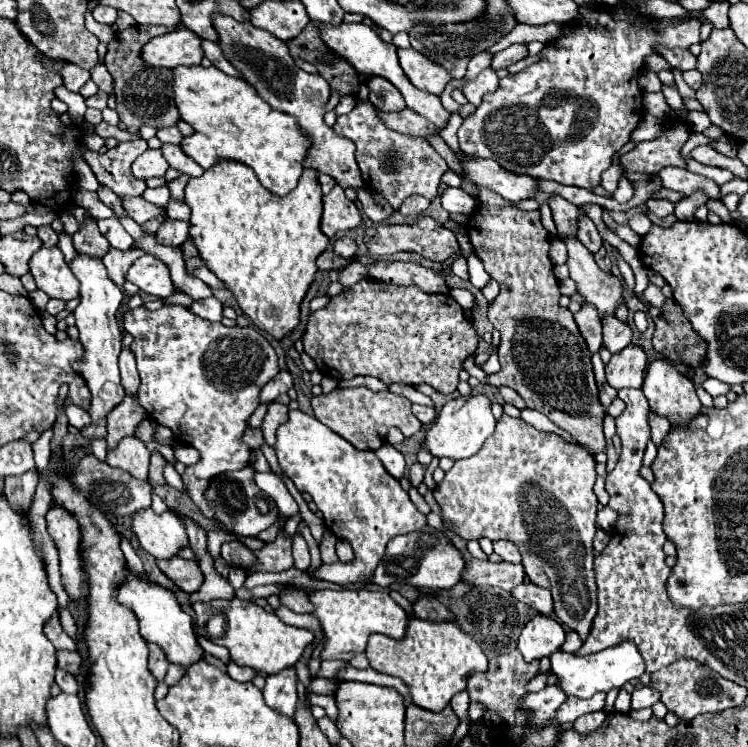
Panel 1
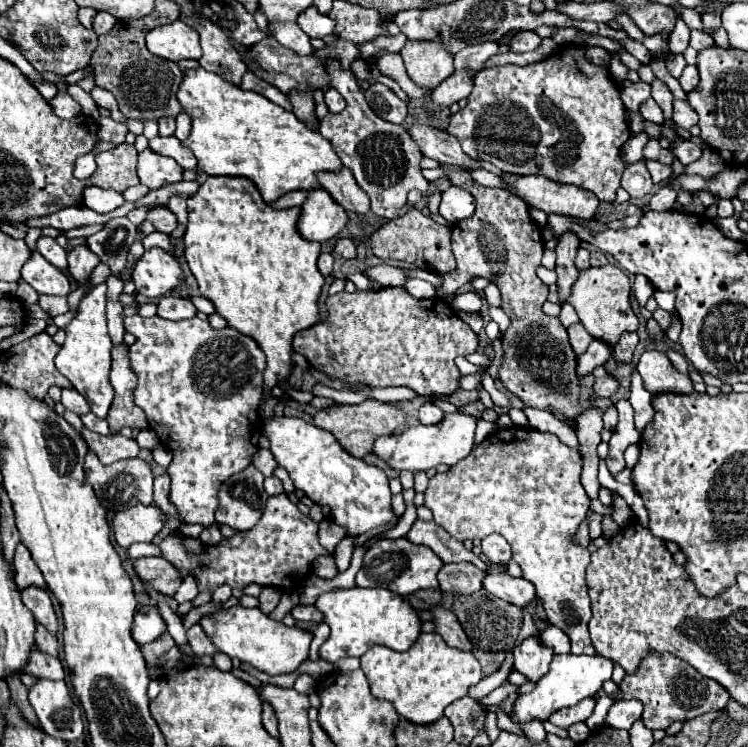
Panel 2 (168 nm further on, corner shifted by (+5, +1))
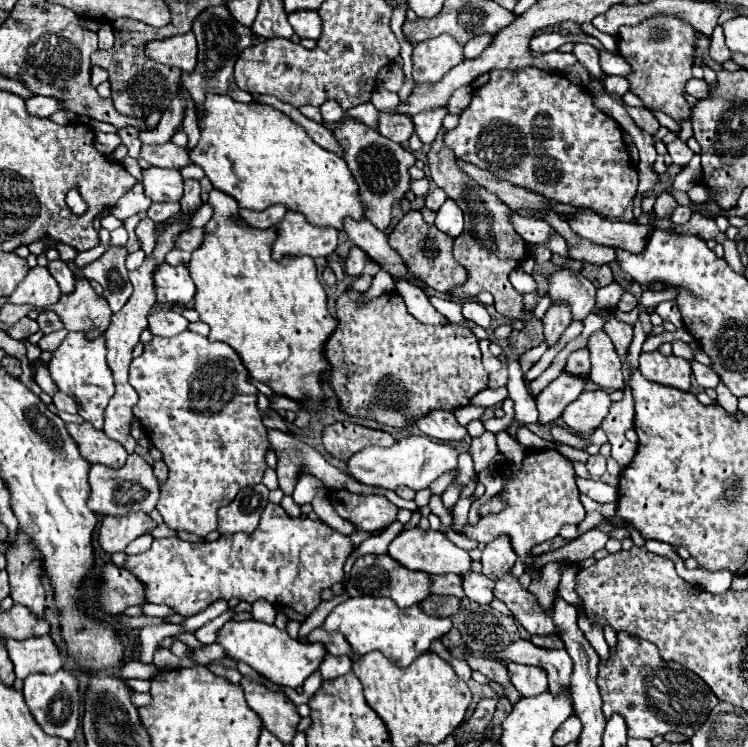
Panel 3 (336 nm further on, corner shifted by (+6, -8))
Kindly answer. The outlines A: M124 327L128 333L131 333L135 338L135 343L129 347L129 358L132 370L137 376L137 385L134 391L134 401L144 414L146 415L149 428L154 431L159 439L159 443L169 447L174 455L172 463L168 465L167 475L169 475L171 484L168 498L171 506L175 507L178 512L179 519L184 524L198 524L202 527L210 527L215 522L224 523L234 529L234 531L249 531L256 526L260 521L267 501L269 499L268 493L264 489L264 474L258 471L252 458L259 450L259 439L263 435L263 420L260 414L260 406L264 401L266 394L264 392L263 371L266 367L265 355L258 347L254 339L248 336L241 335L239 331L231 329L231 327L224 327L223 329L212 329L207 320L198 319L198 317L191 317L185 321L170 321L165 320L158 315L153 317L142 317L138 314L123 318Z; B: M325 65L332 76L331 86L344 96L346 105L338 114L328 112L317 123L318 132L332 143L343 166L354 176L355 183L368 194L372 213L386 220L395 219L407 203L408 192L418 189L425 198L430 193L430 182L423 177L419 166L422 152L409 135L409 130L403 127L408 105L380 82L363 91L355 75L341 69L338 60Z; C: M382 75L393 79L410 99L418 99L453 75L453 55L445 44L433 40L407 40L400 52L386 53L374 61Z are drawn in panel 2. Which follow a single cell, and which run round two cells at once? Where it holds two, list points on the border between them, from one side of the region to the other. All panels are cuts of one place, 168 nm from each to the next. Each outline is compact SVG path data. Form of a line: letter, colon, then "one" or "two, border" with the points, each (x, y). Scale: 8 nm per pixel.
A: two, border (251, 464), (234, 473), (219, 487), (218, 505), (214, 514), (216, 521)
B: two, border (364, 91), (367, 104), (376, 114), (389, 122), (402, 124)
C: two, border (399, 52), (409, 78), (430, 90)

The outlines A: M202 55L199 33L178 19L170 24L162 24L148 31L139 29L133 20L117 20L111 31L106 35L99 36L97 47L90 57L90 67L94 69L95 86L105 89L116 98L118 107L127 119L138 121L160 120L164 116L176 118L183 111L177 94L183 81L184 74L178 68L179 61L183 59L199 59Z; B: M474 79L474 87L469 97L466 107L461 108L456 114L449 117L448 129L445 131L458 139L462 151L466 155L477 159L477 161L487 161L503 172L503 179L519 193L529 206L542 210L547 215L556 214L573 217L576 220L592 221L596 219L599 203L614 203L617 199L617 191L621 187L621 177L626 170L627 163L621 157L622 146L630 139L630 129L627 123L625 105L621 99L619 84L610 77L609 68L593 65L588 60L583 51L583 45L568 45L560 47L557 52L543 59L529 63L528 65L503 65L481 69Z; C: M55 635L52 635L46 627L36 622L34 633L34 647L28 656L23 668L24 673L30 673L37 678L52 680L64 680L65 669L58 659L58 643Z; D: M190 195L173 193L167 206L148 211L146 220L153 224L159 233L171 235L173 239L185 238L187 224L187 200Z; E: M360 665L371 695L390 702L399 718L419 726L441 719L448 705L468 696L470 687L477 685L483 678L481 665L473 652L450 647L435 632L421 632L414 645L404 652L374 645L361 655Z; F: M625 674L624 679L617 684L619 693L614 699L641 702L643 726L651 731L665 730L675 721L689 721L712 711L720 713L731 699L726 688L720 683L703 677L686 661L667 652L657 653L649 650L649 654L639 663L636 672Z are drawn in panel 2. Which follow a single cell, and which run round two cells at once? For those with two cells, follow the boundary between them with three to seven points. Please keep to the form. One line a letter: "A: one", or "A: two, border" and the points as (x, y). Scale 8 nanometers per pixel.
A: two, border (147, 31), (144, 37), (145, 46), (153, 54), (174, 60), (177, 63)
B: two, border (503, 173), (535, 174), (555, 182), (574, 184), (589, 190), (599, 202)
C: two, border (34, 644), (46, 652), (57, 657)
D: two, border (167, 206), (177, 220), (177, 226), (171, 234)
E: one
F: one

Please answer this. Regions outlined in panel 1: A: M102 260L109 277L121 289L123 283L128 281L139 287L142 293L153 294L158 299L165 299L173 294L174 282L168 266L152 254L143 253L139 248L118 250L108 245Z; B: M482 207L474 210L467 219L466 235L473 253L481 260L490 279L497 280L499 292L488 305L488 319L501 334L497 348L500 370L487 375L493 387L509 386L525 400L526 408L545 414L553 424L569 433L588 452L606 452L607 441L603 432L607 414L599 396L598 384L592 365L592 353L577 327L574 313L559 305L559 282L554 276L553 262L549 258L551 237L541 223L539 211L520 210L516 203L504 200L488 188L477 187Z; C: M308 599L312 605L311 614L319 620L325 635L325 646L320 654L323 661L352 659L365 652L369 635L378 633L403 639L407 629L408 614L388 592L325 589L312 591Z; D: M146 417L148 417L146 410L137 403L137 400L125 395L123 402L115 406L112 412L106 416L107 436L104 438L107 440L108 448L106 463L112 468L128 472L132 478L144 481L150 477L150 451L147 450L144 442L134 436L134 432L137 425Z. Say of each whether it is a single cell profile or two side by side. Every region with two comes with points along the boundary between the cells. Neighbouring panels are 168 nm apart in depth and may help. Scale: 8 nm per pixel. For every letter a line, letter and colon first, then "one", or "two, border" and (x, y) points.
A: two, border (143, 253), (127, 269), (124, 276), (125, 281)
B: one
C: one
D: two, border (133, 435), (123, 437), (112, 449), (108, 450)

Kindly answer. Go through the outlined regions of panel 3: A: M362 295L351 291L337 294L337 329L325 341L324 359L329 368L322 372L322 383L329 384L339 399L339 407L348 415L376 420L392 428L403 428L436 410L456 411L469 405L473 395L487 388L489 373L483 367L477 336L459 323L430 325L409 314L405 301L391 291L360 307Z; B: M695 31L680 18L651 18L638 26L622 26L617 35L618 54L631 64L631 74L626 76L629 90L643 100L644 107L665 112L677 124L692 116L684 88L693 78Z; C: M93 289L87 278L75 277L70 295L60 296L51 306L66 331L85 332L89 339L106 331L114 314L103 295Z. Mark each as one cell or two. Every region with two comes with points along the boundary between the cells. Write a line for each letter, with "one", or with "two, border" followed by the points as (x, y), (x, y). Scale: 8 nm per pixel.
A: one
B: one
C: one

